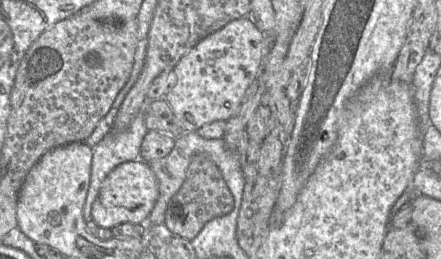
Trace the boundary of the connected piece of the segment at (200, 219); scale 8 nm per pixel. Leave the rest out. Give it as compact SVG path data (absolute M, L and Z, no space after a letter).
M198 153L192 157L184 183L167 206L164 225L172 234L191 241L207 222L227 215L233 208L233 195L218 166L208 154Z

